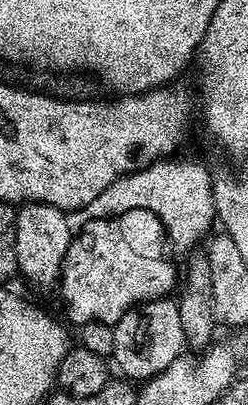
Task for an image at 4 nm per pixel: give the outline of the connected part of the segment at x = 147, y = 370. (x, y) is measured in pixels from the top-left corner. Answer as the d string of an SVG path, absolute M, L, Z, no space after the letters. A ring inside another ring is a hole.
M158 297L155 301L134 305L129 311L125 311L125 315L121 315L121 319L113 328L115 330L113 335L113 365L115 361L116 367L123 372L120 374L135 383L142 382L149 377L155 377L161 371L165 371L165 367L169 367L169 363L173 363L173 359L181 356L181 350L187 344L185 331L181 331L181 315L178 304L167 297Z

